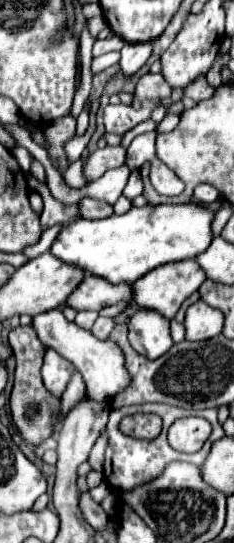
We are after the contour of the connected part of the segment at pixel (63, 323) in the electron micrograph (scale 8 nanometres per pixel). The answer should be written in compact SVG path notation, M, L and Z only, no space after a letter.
M59 309L33 317L33 329L37 331L37 335L45 347L55 349L59 355L69 359L77 367L77 371L81 371L85 385L87 385L87 393L93 399L109 403L121 391L121 387L127 387L127 383L131 383L121 347L115 341L103 343L97 337L93 337L91 331L85 331L85 329L77 327L75 323L69 323Z

